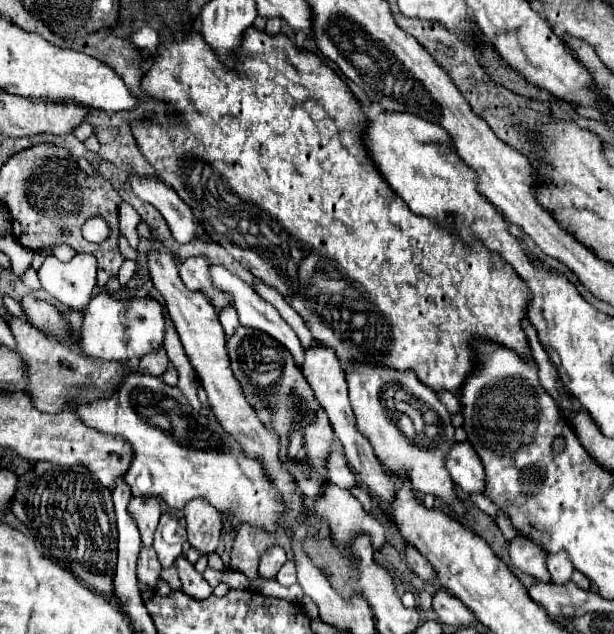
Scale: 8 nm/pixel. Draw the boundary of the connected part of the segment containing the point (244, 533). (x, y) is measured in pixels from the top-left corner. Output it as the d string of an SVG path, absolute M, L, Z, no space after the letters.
M241 524L239 530L237 530L237 536L235 536L233 550L231 550L231 568L247 574L251 580L261 578L261 574L257 570L259 558L273 544L283 546L289 554L289 560L291 560L289 536L285 534L283 528L277 528L275 532L267 532L259 526Z

